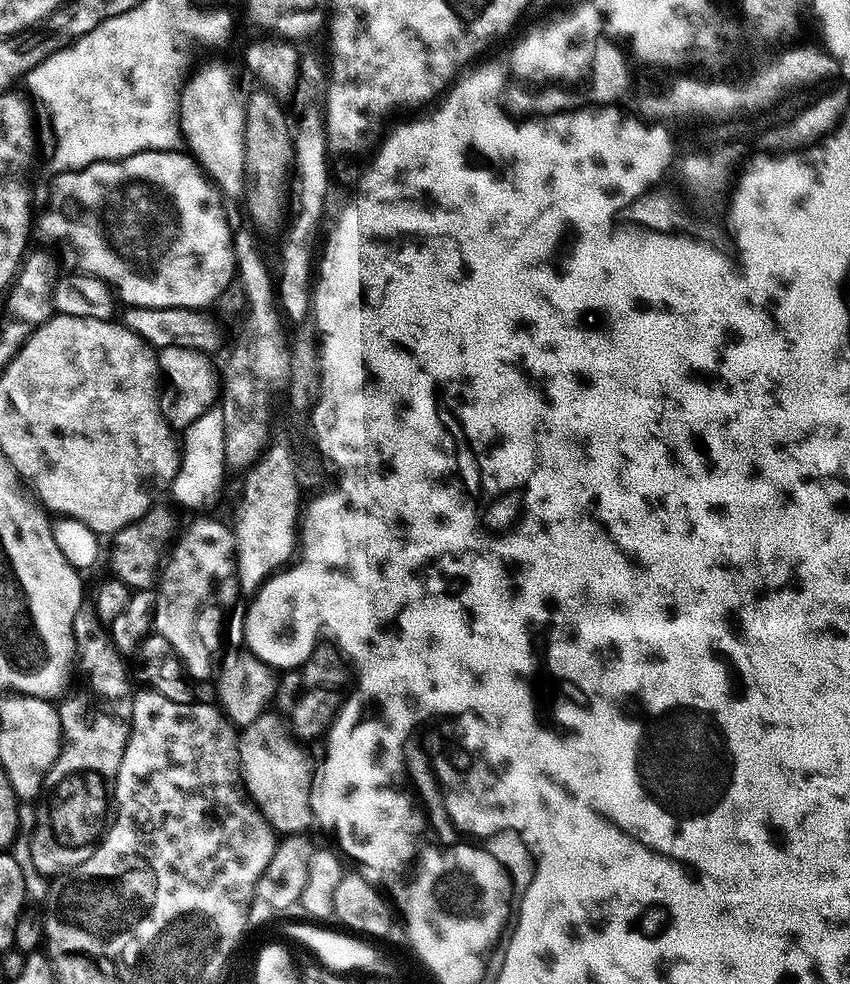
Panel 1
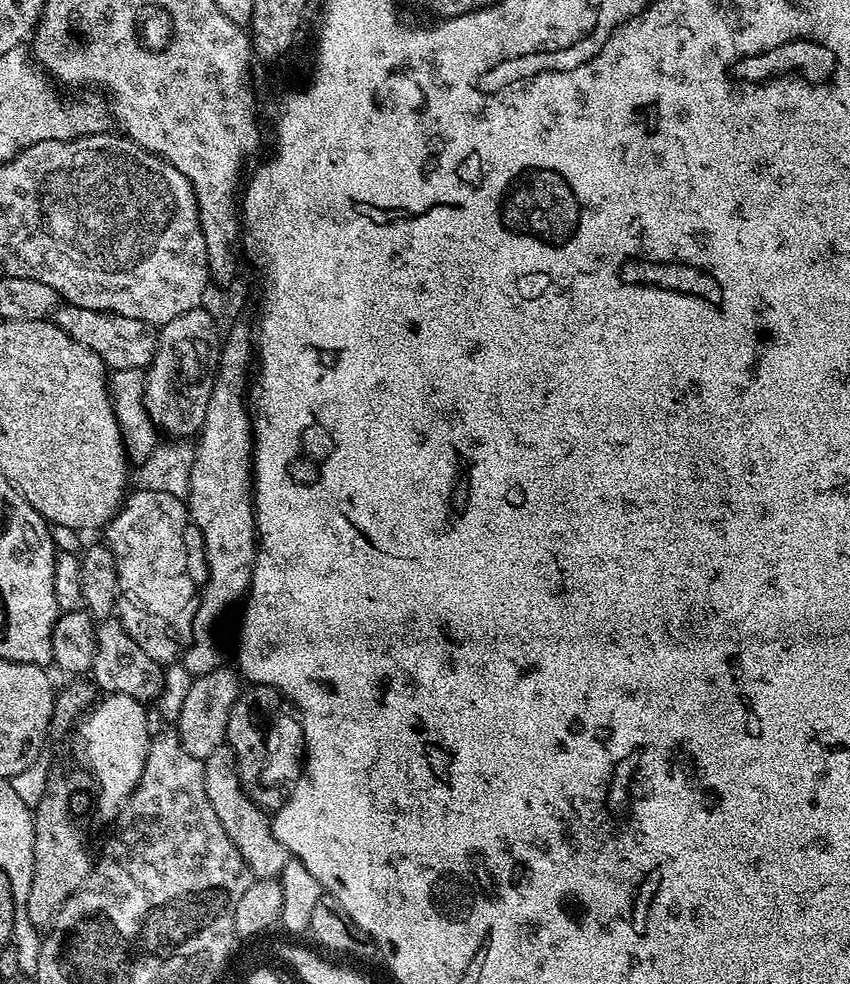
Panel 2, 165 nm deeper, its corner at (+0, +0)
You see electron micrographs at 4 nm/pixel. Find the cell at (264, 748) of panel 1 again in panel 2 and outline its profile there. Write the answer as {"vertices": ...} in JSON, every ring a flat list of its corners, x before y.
{"vertices":[[225,742,210,754,204,763,204,781,206,782,207,797,214,807,214,812,222,822,227,836,235,844,248,864,249,871,257,879,275,879,284,866,292,858,281,842,272,832,271,819,264,814,263,807,247,794,238,776,236,756,231,747]]}

